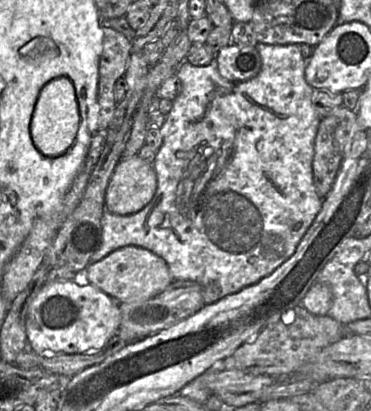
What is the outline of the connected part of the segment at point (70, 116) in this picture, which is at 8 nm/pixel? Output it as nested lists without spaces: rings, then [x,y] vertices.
[[[66,76],[53,79],[40,92],[30,131],[37,149],[47,157],[64,155],[74,143],[80,125],[80,111],[73,82]]]

